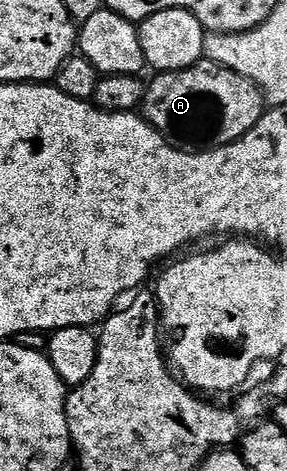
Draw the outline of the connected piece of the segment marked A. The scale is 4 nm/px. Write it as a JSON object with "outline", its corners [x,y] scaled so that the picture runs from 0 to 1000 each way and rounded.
{"outline":[[[707,130],[669,138],[655,146],[638,151],[571,151],[533,161],[537,170],[519,170],[509,195],[495,208],[495,223],[488,229],[488,242],[512,261],[526,261],[537,272],[568,282],[585,282],[585,293],[610,312],[631,312],[641,321],[666,325],[683,321],[749,321],[767,316],[780,308],[794,308],[808,299],[836,299],[836,291],[850,291],[850,282],[864,282],[895,261],[913,255],[920,238],[930,234],[934,221],[923,210],[913,208],[913,191],[906,191],[889,176],[864,174],[850,163],[826,159],[819,151],[801,151],[791,142],[770,142],[763,134],[735,134],[728,130]]]}

